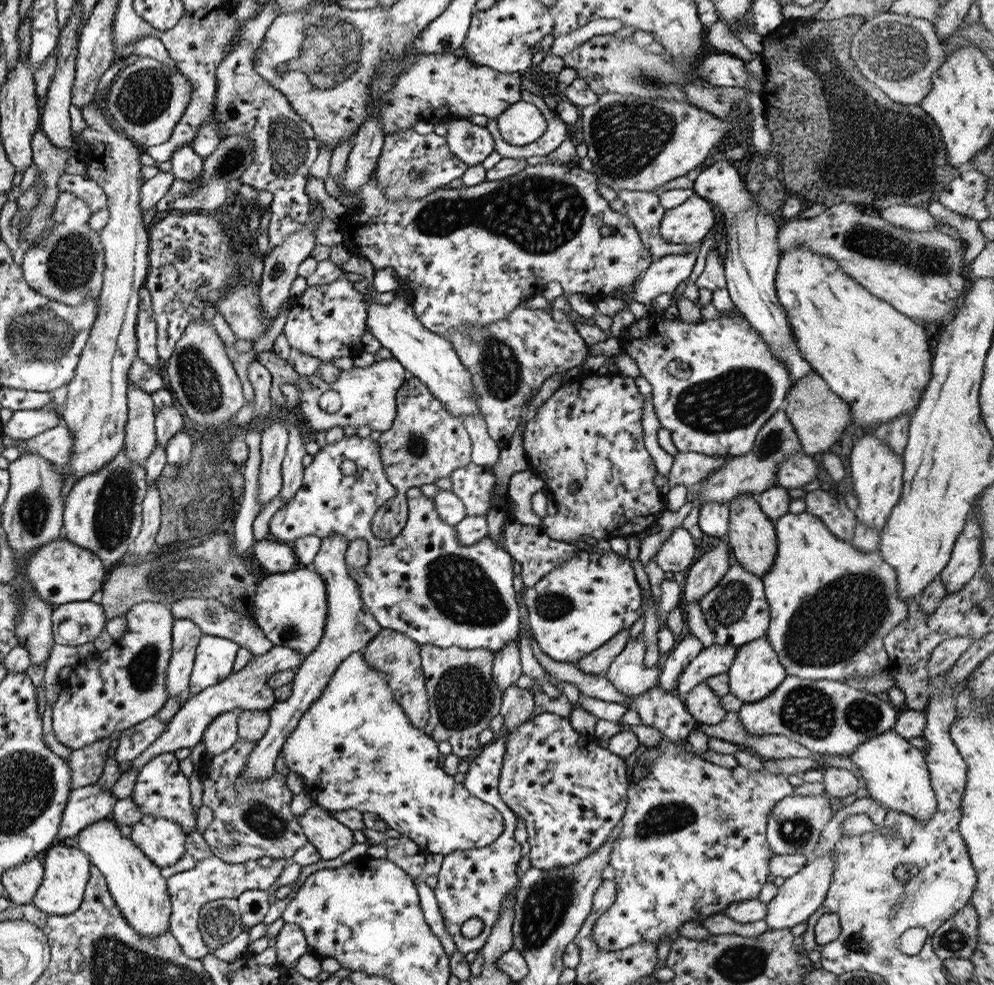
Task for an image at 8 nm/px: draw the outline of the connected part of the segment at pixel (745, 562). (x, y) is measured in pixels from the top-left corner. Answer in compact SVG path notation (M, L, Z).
M738 495L734 497L729 505L729 527L727 530L729 548L735 556L736 561L744 570L750 574L764 578L766 572L772 568L777 553L777 536L775 523L766 516L760 503L754 495Z

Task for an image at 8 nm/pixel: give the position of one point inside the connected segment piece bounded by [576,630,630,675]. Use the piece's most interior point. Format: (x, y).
(596, 662)

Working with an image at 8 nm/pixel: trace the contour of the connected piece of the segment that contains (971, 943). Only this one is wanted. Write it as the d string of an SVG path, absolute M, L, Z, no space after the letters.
M968 903L933 932L931 941L934 952L942 960L946 958L970 959L978 946L978 927L977 910Z

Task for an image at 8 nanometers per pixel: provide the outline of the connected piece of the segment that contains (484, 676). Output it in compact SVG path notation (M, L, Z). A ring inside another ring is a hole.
M430 644L420 647L430 712L425 733L436 742L449 742L451 753L460 759L470 759L483 747L478 741L480 732L498 716L502 705L503 692L493 679L495 652L487 648L438 648Z

